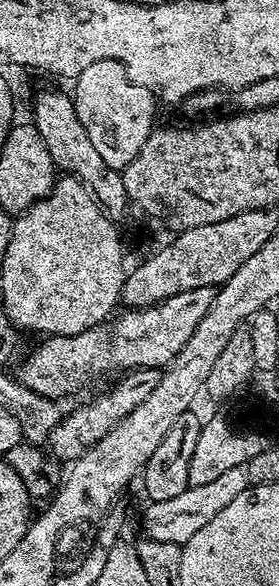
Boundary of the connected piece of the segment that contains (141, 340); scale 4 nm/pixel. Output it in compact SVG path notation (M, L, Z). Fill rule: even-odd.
M209 286L189 288L161 300L156 306L124 309L124 314L116 313L109 325L100 324L73 336L44 337L36 350L24 356L17 381L41 396L64 400L77 393L79 386L85 385L90 378L105 373L110 366L119 370L115 372L166 367L177 352L181 352L185 340L193 336L197 324L212 304L214 293Z

